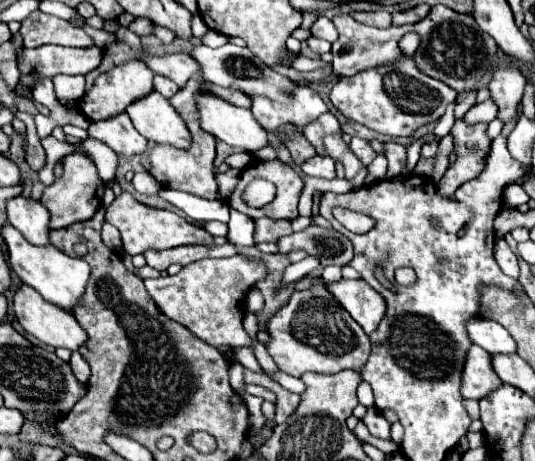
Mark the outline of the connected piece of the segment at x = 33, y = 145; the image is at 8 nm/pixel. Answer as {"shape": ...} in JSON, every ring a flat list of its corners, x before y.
{"shape":[[20,111,16,113,16,117,26,123,26,163,30,165,32,171,40,171,46,165,46,153,44,153,42,143,38,141,34,119]]}

